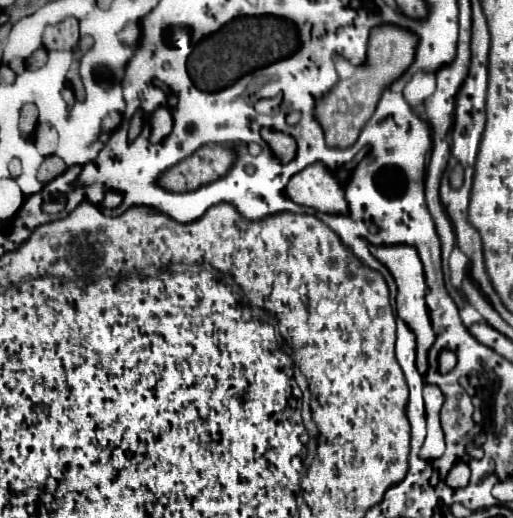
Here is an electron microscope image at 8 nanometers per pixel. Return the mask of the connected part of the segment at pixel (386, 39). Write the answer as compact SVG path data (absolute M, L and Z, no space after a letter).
M379 26L379 28L371 30L367 62L363 66L357 66L355 74L351 78L339 80L315 104L315 120L321 124L321 128L325 132L327 146L349 148L357 140L361 128L367 124L367 120L375 112L375 106L379 102L381 92L395 78L399 78L409 68L409 64L413 62L415 46L417 46L417 36L407 32L407 30L403 30L403 28Z

